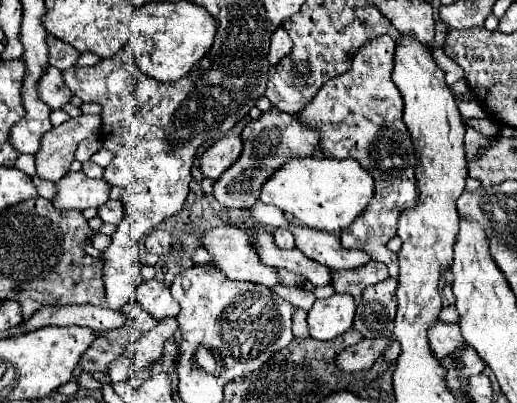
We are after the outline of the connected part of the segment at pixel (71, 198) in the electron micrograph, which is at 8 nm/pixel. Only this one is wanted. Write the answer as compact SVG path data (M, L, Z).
M70 171L56 183L56 197L52 199L52 205L58 211L98 209L108 201L108 193L110 183L104 179L88 179L82 171Z

